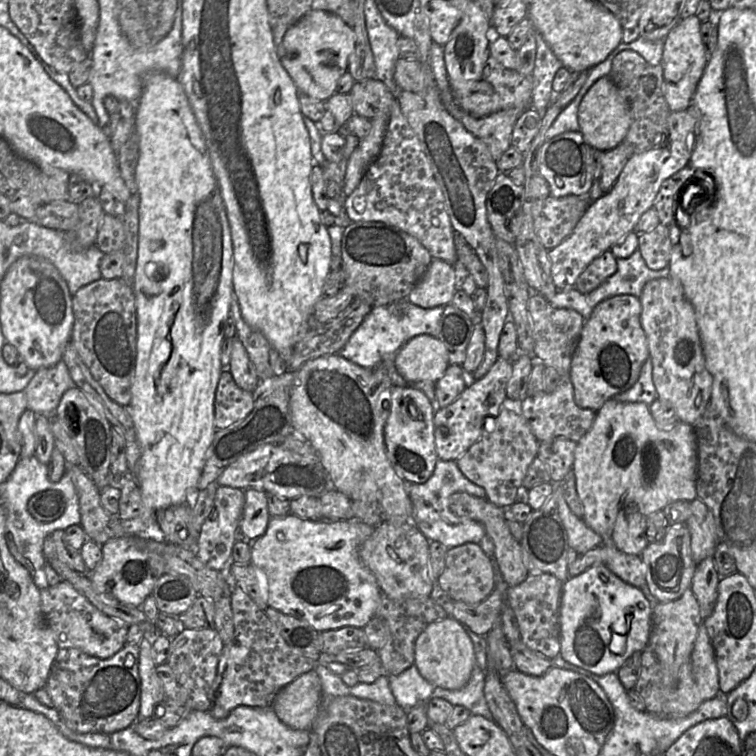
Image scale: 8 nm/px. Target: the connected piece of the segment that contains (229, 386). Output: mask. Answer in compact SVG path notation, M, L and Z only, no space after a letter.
M223 369L215 393L215 429L224 429L241 421L252 411L253 406L253 392L241 389L230 371Z

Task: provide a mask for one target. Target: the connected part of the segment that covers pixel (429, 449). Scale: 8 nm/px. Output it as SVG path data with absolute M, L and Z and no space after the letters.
M391 386L389 415L384 426L387 457L395 472L406 482L424 483L433 474L438 456L434 438L434 413L438 409L419 389Z

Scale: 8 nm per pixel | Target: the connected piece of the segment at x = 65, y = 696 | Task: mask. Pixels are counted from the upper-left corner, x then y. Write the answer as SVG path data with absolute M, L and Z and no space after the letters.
M125 644L113 656L101 659L77 648L59 649L45 684L55 708L68 728L79 734L112 734L133 727L141 702L139 647Z

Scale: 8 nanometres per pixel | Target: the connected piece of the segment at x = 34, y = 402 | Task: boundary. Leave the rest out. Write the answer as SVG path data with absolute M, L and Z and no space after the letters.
M63 361L37 370L25 387L27 408L36 414L54 414L61 397L70 388L76 387Z

